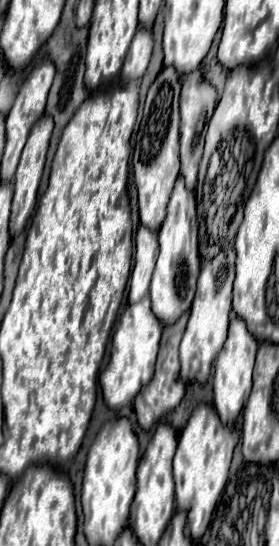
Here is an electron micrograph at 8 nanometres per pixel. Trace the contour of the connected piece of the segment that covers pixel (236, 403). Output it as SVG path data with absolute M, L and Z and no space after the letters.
M234 319L230 323L226 345L214 363L214 407L224 425L234 425L244 403L248 401L248 393L252 391L252 369L254 369L256 351L258 351L256 337L246 329L244 321Z

